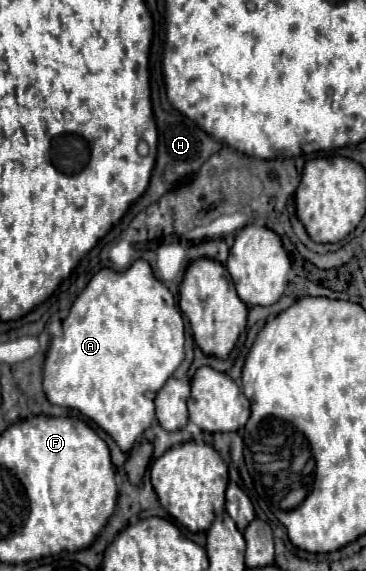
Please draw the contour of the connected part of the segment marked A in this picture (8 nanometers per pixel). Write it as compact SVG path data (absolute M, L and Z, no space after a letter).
M137 259L123 273L101 269L71 305L69 315L63 321L63 333L51 339L43 371L43 391L53 405L81 411L105 429L121 451L129 451L155 419L153 395L183 361L183 331L183 317L175 307L173 295L159 279L155 279L147 261Z

